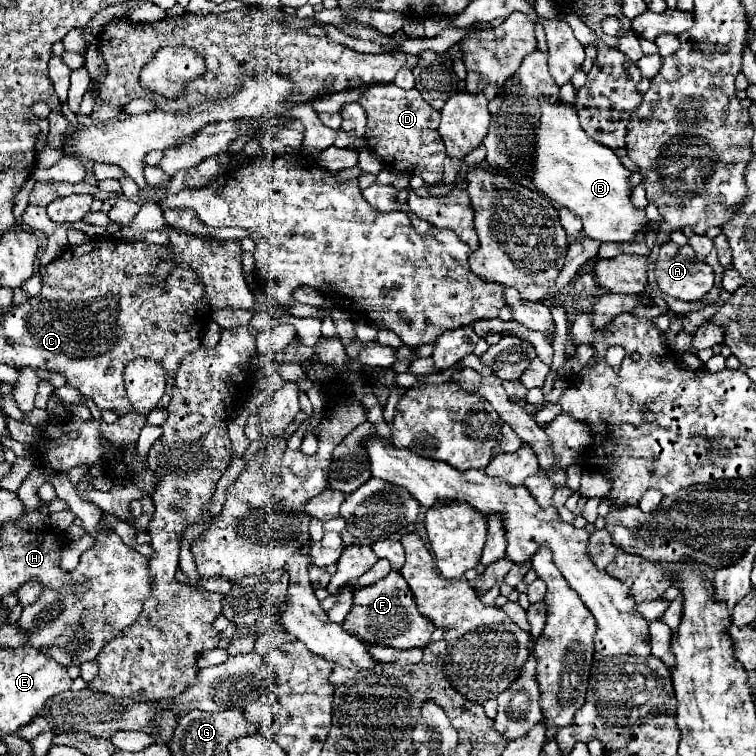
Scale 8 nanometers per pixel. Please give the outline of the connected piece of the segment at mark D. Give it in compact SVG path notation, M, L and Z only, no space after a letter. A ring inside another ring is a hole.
M373 84L365 88L365 96L361 96L361 100L357 100L365 114L367 114L367 148L377 154L387 168L399 170L399 172L407 172L409 176L417 174L425 180L425 184L433 186L439 184L443 178L443 166L446 158L445 146L439 134L437 134L437 126L439 126L439 112L435 112L429 104L425 104L425 100L421 98L421 92L413 90L401 90L395 84Z

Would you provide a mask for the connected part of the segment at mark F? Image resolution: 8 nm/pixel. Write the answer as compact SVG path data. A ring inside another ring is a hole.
M389 572L383 580L355 590L353 606L343 620L343 628L361 642L369 640L369 644L381 644L399 650L425 648L435 630L433 622L417 612L413 594L409 592L409 586L399 572Z

